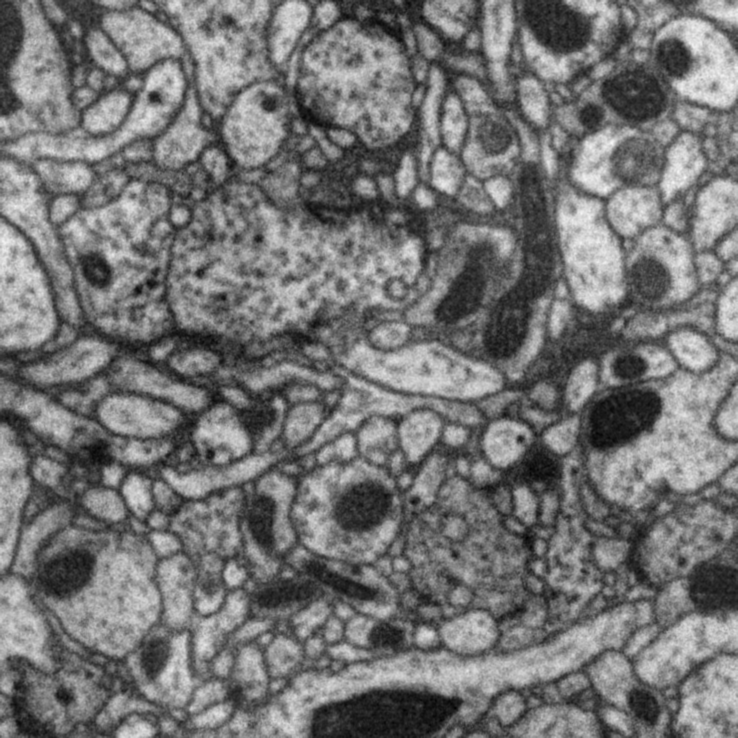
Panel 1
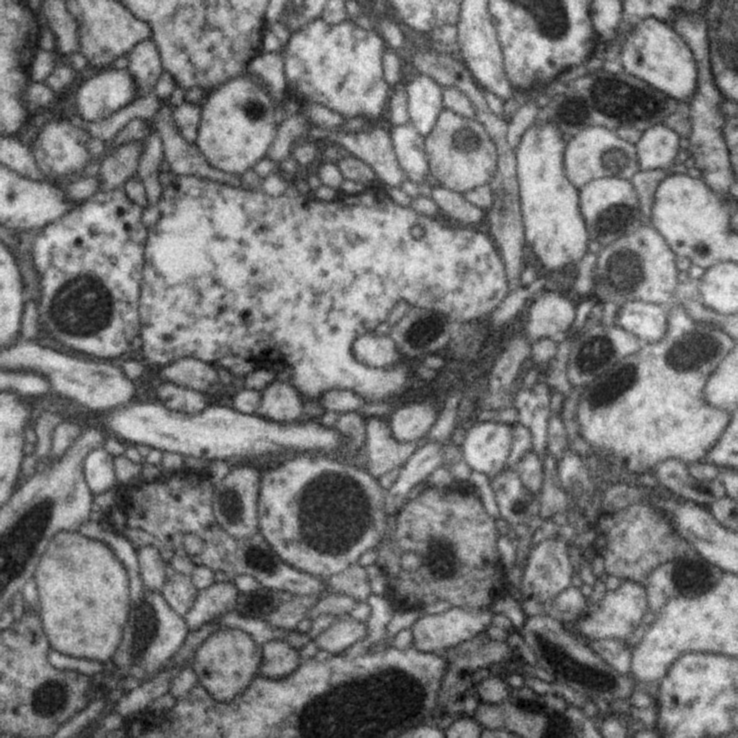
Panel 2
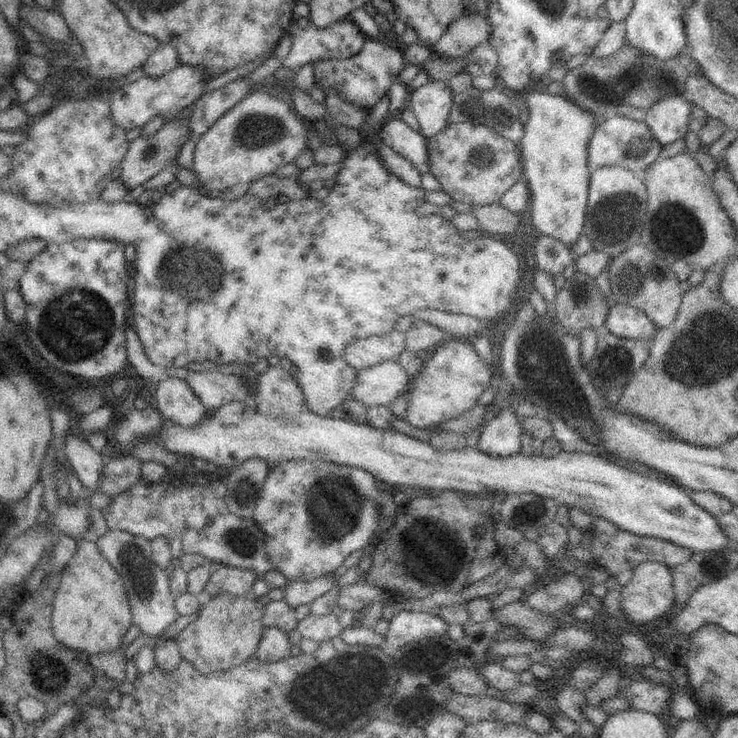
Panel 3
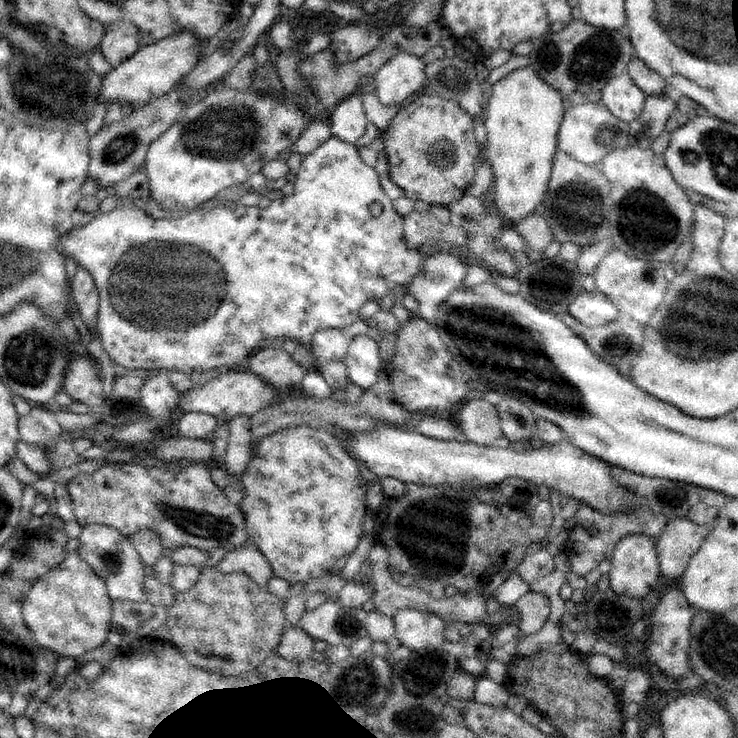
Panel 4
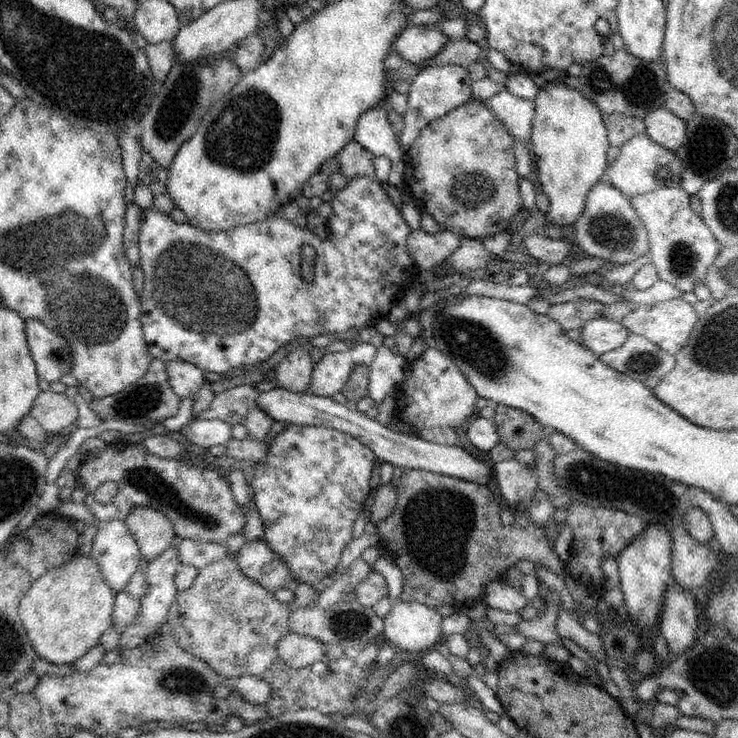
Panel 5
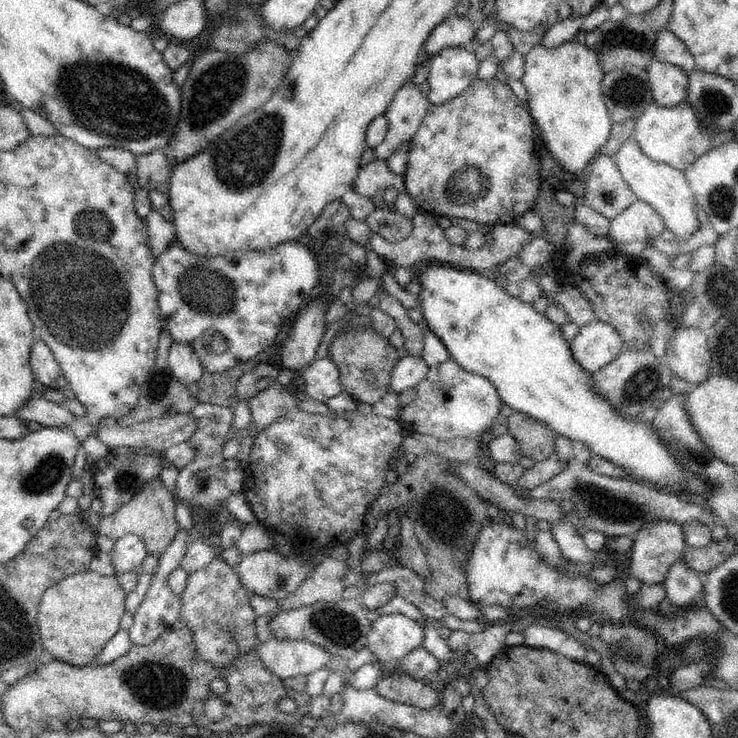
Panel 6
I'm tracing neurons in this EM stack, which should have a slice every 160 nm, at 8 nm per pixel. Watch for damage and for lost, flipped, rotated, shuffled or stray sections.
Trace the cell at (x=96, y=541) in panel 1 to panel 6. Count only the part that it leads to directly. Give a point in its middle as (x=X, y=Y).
(x=81, y=614)

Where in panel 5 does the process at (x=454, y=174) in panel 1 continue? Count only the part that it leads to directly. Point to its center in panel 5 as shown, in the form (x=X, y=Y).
(x=377, y=131)

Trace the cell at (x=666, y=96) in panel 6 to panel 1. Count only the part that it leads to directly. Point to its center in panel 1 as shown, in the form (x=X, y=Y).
(x=684, y=162)

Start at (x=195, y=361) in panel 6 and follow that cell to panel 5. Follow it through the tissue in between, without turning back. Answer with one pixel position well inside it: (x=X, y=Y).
(x=187, y=379)

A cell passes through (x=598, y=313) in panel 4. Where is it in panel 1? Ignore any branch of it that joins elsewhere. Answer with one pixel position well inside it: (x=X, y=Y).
(x=695, y=351)

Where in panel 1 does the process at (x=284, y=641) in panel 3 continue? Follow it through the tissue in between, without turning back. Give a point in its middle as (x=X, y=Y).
(x=285, y=654)

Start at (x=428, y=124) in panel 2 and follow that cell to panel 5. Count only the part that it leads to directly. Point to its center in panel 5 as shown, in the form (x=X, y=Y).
(x=440, y=88)

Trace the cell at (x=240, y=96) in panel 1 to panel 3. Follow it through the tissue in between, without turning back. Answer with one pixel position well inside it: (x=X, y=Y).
(x=257, y=138)

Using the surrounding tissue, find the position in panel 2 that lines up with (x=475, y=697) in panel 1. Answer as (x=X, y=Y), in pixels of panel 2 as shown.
(x=467, y=688)

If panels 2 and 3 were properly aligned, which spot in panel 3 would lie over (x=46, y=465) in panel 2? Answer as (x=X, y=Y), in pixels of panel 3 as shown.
(x=63, y=478)

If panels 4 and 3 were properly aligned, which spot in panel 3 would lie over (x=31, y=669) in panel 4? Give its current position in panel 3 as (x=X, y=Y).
(x=57, y=671)

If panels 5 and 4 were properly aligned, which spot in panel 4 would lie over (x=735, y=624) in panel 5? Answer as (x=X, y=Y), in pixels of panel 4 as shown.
(x=726, y=586)

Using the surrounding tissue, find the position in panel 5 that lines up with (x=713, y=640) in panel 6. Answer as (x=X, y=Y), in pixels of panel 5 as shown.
(x=714, y=663)

